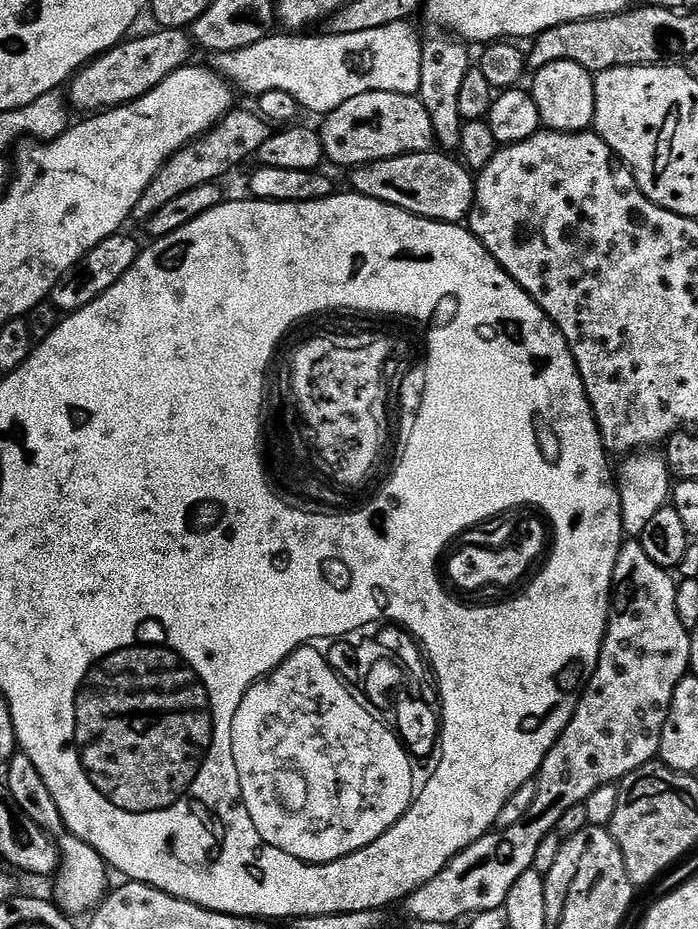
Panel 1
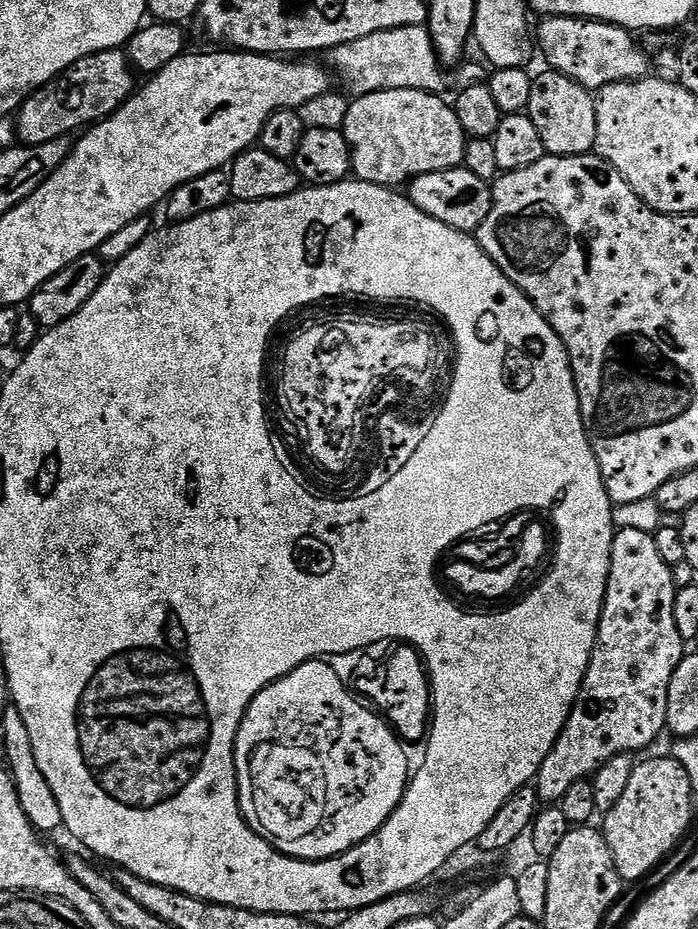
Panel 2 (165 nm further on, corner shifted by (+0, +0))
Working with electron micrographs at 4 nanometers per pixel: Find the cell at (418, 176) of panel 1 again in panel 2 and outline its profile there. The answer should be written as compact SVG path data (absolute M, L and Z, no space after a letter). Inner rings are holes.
M463 166L415 176L406 185L406 195L422 214L469 234L479 233L482 222L486 222L486 214L492 209L492 184L470 174L470 170Z

